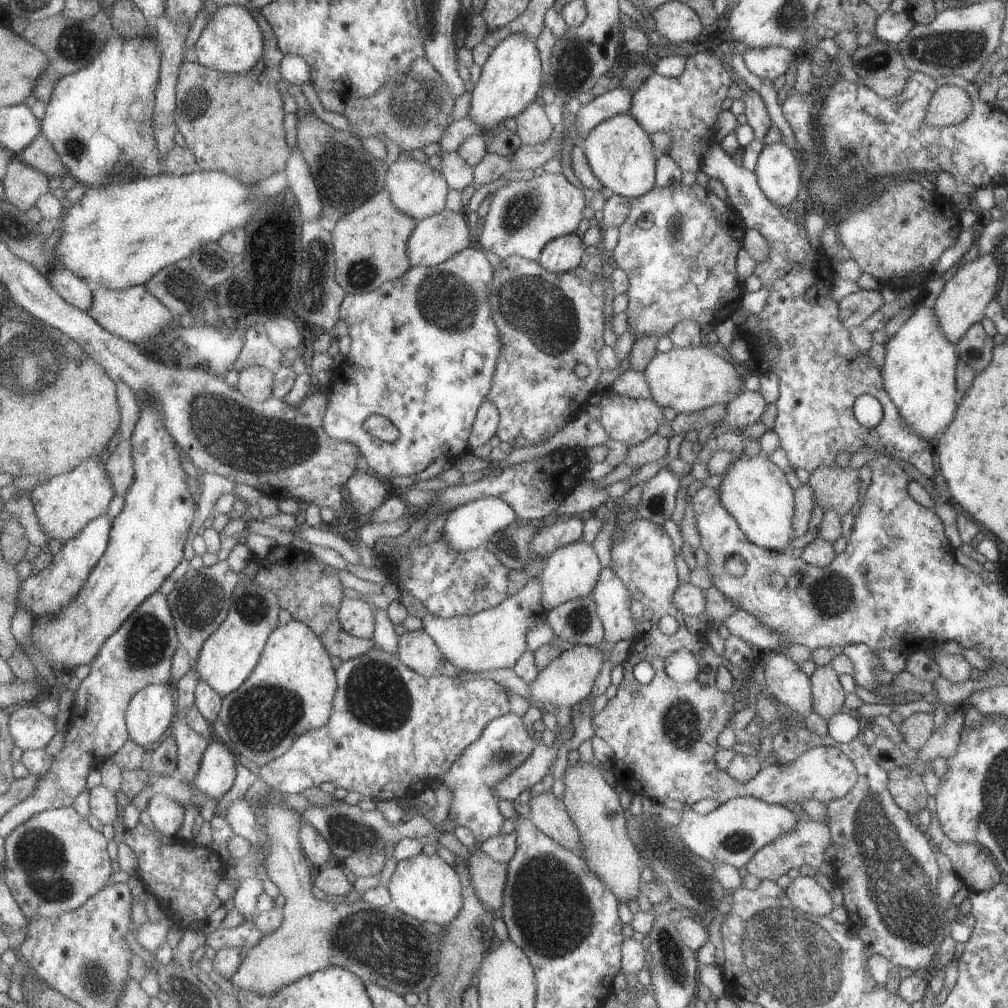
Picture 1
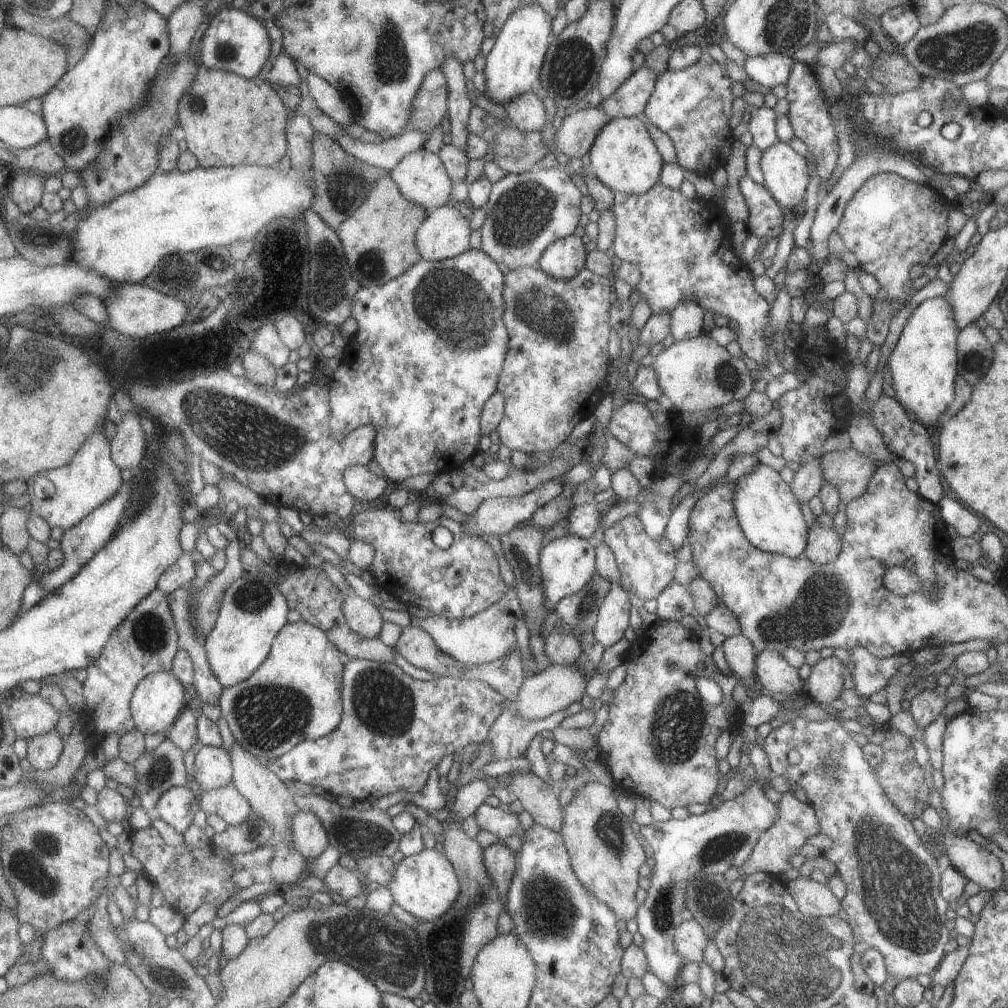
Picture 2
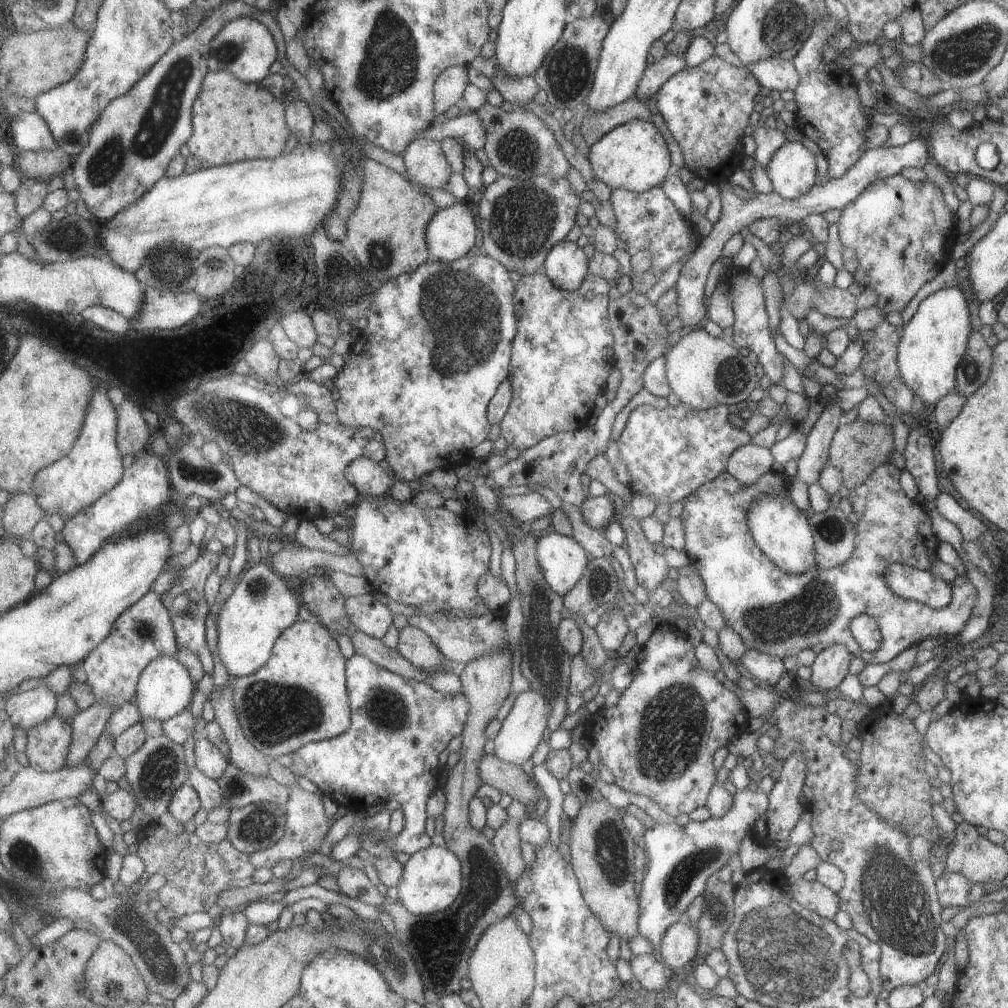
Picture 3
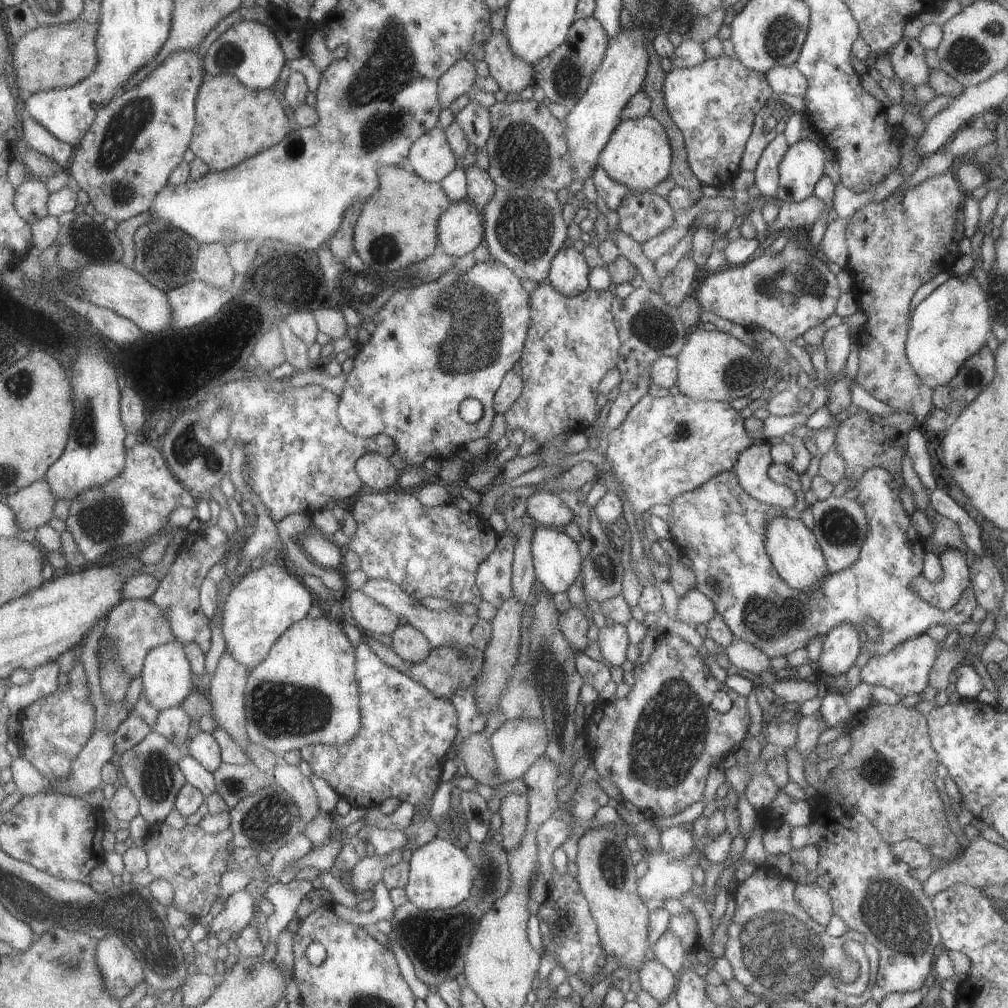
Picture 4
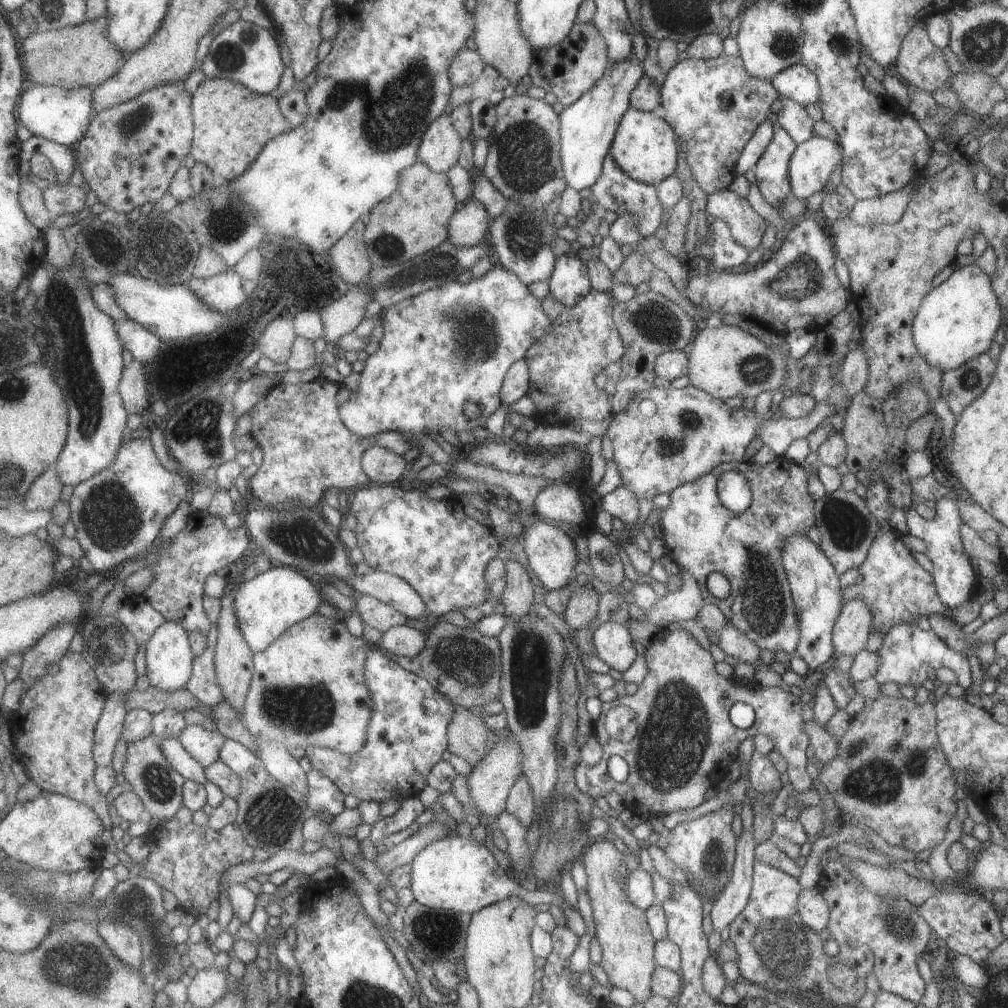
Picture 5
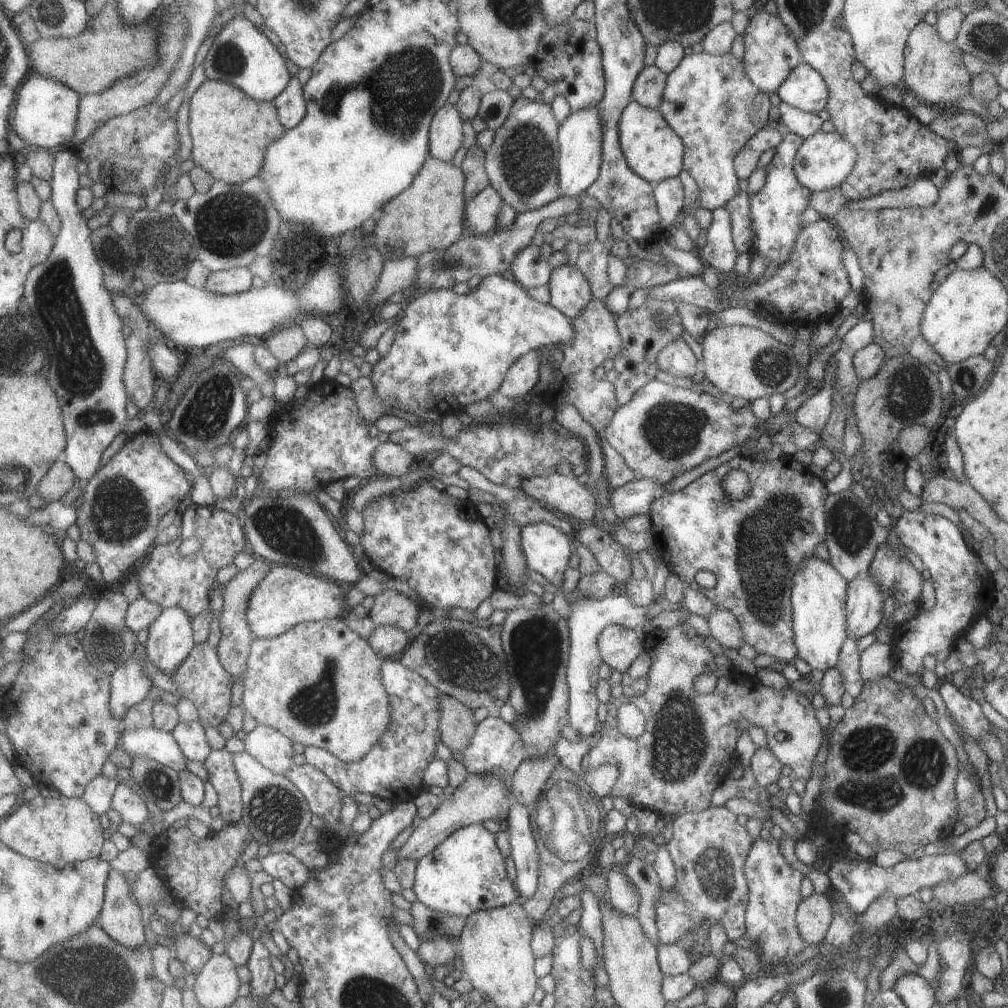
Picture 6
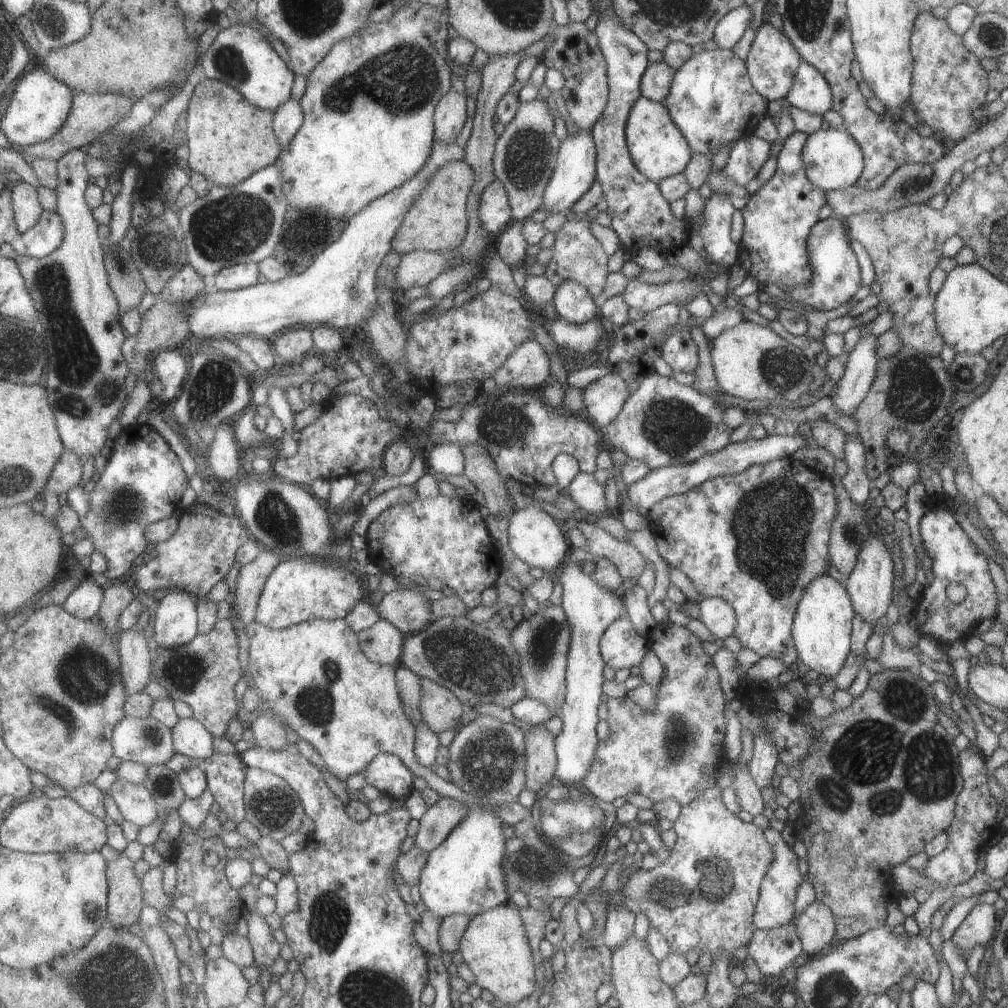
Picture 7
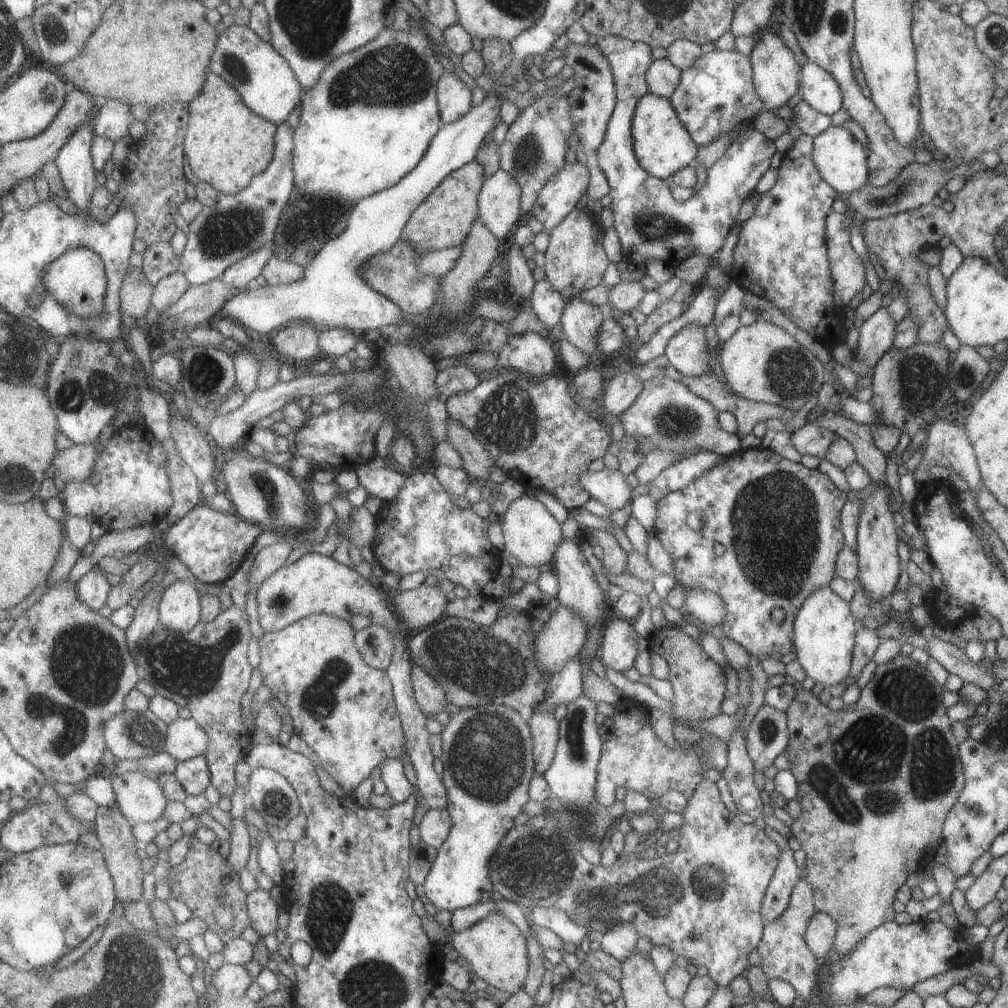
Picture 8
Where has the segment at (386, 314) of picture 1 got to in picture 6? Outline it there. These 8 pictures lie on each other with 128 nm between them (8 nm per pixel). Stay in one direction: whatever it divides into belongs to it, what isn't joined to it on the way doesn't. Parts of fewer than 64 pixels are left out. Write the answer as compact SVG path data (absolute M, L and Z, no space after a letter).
M492 275L482 280L481 284L477 288L473 288L468 294L460 295L457 292L453 292L452 289L431 289L422 292L420 296L417 296L415 300L409 302L407 308L403 312L403 318L401 318L398 326L396 327L395 340L389 350L388 355L379 358L379 362L373 366L374 376L371 378L372 383L375 386L376 394L383 402L383 404L390 410L392 414L396 416L398 411L400 412L414 412L419 415L423 410L436 410L440 415L446 414L459 414L466 412L466 409L475 402L482 399L488 399L487 396L491 396L493 392L498 392L510 372L511 366L514 365L519 358L522 358L527 352L534 349L539 349L541 346L555 347L558 345L573 343L576 340L576 329L574 324L561 310L555 309L555 306L548 304L541 304L537 302L535 298L529 296L529 292L525 289L515 278L510 275Z

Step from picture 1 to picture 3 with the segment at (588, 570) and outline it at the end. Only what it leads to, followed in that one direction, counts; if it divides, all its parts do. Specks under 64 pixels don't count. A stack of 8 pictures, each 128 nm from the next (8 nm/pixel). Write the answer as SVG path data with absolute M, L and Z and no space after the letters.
M549 530L539 536L538 562L549 585L561 597L574 590L586 572L587 550L575 538Z

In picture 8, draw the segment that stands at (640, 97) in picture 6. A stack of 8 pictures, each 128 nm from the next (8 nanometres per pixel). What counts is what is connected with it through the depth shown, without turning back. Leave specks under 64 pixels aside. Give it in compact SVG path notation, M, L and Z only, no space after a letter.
M667 57L652 60L646 70L646 83L649 92L659 98L669 98L679 82L681 71L667 60Z

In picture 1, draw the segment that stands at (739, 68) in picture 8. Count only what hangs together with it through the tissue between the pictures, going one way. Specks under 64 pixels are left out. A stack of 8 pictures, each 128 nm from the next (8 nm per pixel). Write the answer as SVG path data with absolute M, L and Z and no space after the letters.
M709 52L695 53L685 60L685 70L677 78L665 78L657 73L648 76L639 90L631 94L628 113L649 134L663 130L671 136L669 156L682 172L699 170L699 158L709 144L709 128L715 124L721 102L727 96L731 84L725 68L716 56Z

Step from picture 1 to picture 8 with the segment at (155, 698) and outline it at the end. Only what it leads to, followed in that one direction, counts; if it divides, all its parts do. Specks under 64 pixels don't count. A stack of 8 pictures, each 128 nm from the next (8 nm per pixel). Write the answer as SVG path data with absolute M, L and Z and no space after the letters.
M176 580L164 591L160 604L161 624L187 634L202 620L202 596L193 580Z

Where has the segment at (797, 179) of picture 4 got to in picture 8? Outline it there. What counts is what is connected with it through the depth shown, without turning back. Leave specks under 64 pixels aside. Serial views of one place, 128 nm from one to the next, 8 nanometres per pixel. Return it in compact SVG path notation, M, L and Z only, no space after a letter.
M839 126L827 127L823 132L812 137L811 162L819 172L821 180L828 184L840 194L849 194L859 190L867 183L867 153L863 150L861 143L849 130Z

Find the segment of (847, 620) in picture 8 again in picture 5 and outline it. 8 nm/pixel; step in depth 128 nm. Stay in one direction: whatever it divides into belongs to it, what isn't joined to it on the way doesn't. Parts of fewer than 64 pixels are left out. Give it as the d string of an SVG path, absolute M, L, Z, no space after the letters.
M804 533L787 538L782 543L781 563L786 573L787 586L790 589L790 598L792 599L798 623L799 639L795 654L803 659L811 670L824 668L835 658L834 647L832 646L832 631L844 604L842 587L839 585L841 576L835 573L831 562L827 560L825 554Z

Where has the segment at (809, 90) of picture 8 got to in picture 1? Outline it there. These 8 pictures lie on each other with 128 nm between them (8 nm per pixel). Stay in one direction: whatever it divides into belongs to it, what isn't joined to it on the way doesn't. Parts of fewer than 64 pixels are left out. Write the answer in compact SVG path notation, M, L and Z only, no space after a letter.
M783 47L745 49L742 52L743 62L759 78L773 80L781 74L786 75L789 64L794 59L793 52Z

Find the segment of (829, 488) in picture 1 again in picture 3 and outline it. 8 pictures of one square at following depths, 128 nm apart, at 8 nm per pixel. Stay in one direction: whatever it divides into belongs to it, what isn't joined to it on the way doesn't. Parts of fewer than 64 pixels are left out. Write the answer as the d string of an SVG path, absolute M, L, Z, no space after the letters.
M856 419L838 426L828 449L828 463L840 471L842 485L849 490L860 486L876 467L889 463L893 450L894 437L889 423L872 424Z

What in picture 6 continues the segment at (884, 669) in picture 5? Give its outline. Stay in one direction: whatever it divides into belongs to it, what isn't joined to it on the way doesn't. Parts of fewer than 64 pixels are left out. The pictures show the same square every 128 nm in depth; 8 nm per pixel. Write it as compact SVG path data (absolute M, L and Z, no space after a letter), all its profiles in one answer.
M903 510L895 524L895 531L902 546L909 548L918 557L925 569L924 574L933 583L933 589L935 589L935 606L931 609L919 609L912 619L897 625L889 643L892 648L893 668L901 667L907 673L917 674L917 676L921 677L924 670L922 665L923 657L929 654L935 658L936 662L943 663L949 652L959 646L967 626L974 619L986 615L992 607L996 588L992 574L983 565L977 552L975 553L969 547L969 544L965 544L959 528L947 518L936 516L935 514Z

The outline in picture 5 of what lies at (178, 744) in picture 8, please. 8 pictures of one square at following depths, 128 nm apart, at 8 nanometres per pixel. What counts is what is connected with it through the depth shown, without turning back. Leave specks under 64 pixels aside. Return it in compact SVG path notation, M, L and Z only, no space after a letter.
M187 726L178 739L183 747L205 768L221 758L227 738L220 731L209 732L203 726Z

